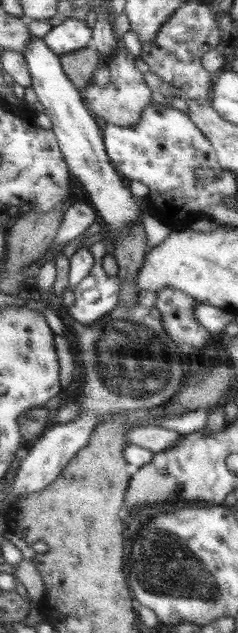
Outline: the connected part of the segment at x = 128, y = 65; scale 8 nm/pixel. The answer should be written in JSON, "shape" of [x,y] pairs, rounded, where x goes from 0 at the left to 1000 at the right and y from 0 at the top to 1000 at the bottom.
{"shape":[[[508,70],[483,77],[471,87],[466,103],[475,109],[462,130],[437,136],[378,133],[361,139],[336,141],[345,156],[357,158],[361,169],[433,186],[445,194],[513,199],[546,199],[592,190],[605,171],[639,161],[639,142],[605,128],[597,115],[567,101],[567,92]]]}

